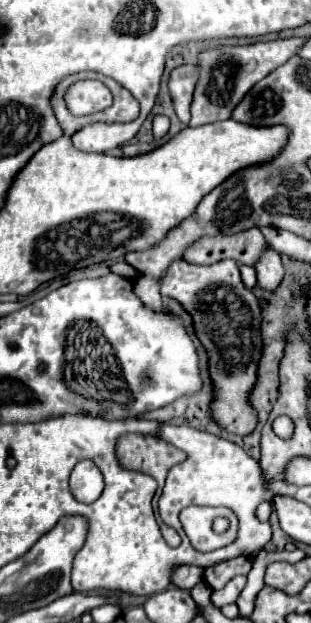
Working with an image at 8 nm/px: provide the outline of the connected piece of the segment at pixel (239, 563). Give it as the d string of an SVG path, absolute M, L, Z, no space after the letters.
M248 555L239 556L232 560L226 560L226 562L220 562L219 564L214 564L204 570L204 577L206 584L214 590L220 590L224 588L234 576L242 574L246 576L252 568L252 562Z

